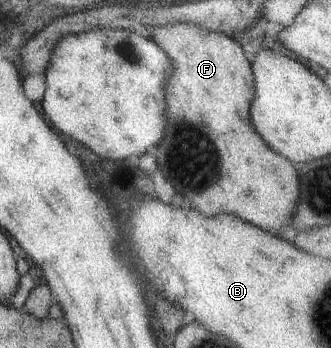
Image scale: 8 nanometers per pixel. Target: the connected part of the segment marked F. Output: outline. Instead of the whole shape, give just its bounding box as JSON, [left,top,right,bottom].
[148,24,299,235]

